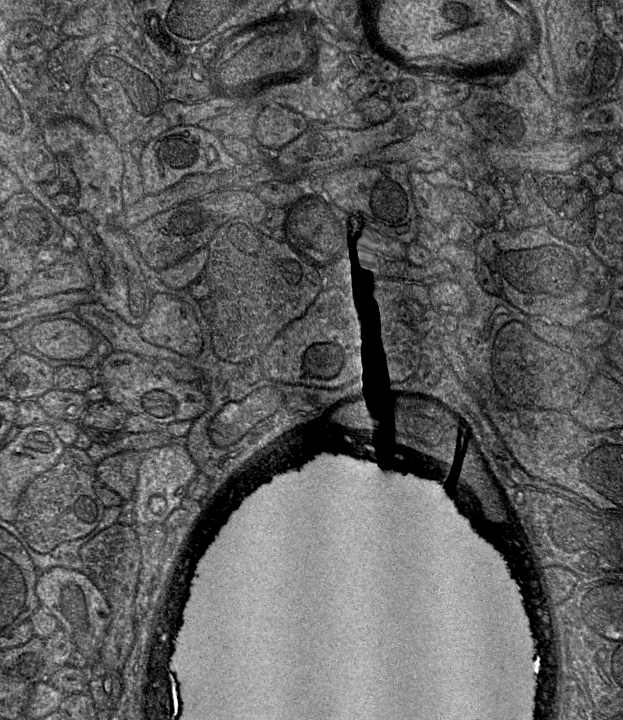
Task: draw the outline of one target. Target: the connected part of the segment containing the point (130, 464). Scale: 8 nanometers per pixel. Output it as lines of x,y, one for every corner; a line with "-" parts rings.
129,450
104,458
96,465
96,477
123,501
133,499
141,454

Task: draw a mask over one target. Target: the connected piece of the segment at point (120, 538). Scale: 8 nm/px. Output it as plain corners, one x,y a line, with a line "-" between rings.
117,522
85,543
79,554
82,573
102,592
111,609
111,621
99,650
99,661
107,668
121,672
135,640
134,600
141,564
135,527

